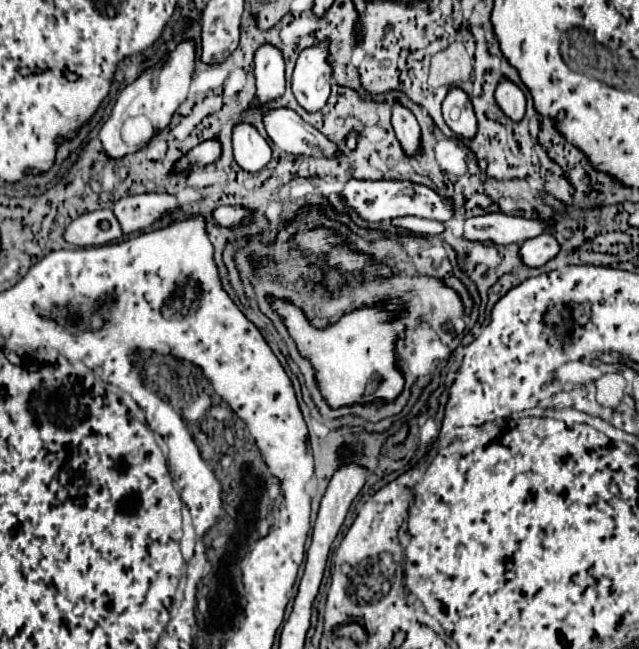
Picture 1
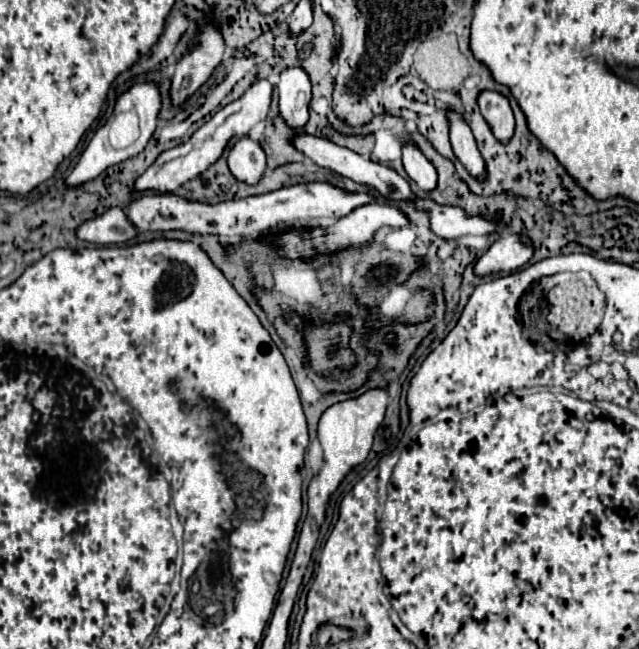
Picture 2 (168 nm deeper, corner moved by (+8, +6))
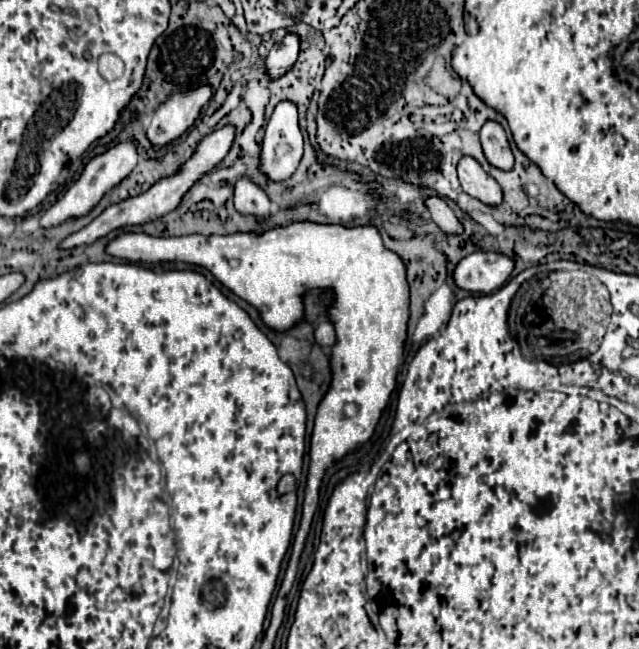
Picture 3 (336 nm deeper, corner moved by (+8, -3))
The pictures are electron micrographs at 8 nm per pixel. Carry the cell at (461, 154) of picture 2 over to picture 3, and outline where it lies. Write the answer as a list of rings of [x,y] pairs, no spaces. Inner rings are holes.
[[[461,158],[457,164],[459,182],[463,192],[469,196],[485,202],[485,204],[499,204],[501,202],[501,186],[495,182],[493,176],[489,176],[481,164],[475,158]]]

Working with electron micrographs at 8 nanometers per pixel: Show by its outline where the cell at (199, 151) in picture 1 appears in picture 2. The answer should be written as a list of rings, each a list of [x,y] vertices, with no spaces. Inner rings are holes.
[[[255,81],[247,93],[229,103],[227,107],[223,107],[219,113],[215,113],[201,129],[197,129],[191,139],[179,147],[173,147],[169,151],[163,151],[155,163],[135,181],[133,191],[157,191],[157,193],[175,193],[183,183],[195,179],[197,175],[201,175],[205,169],[209,169],[223,153],[223,149],[227,147],[227,143],[233,137],[245,137],[259,121],[263,121],[267,117],[271,105],[271,85],[269,81]]]

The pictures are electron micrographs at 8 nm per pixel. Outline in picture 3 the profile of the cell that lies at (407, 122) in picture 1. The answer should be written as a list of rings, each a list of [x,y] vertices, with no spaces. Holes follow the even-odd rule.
[[[427,196],[425,198],[425,208],[431,216],[431,220],[447,234],[461,234],[463,232],[463,226],[459,224],[459,220],[455,218],[453,210],[449,208],[449,204],[441,198],[441,196]]]

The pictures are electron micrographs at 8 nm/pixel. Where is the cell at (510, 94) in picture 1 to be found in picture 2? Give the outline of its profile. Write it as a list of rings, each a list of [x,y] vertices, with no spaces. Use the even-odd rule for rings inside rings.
[[[483,91],[479,95],[479,111],[487,125],[491,127],[495,139],[501,143],[509,143],[515,129],[515,119],[509,101],[501,93]]]

